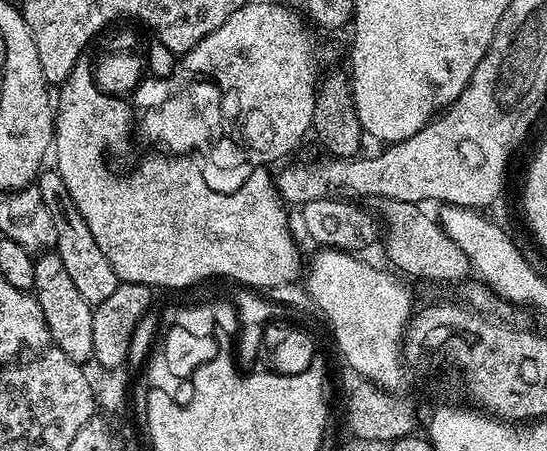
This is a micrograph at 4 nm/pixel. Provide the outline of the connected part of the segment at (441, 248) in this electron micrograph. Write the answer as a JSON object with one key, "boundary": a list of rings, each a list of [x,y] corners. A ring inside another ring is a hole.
{"boundary":[[[376,200],[376,214],[381,216],[385,253],[388,264],[406,276],[419,279],[429,279],[441,283],[464,282],[468,274],[472,274],[471,261],[461,251],[461,247],[453,241],[443,229],[438,220],[431,214],[425,213],[420,204],[405,200]],[[383,215],[383,219],[382,219]]]}

